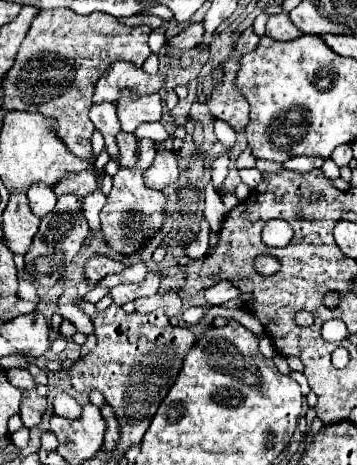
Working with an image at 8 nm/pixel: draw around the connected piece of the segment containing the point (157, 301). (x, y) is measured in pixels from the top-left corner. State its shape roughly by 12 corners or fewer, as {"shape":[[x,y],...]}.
{"shape":[[176,290],[134,300],[138,314],[162,310],[168,318],[182,312]]}

